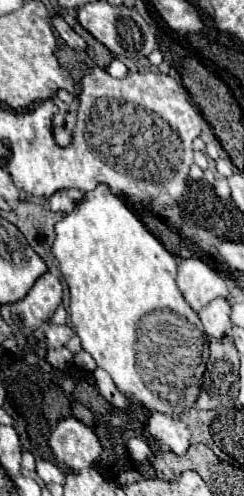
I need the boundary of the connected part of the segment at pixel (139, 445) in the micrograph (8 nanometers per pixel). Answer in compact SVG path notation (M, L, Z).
M130 438L130 442L128 442L128 452L130 452L130 456L132 456L136 462L144 462L144 460L152 454L152 450L148 448L148 444L146 444L144 440L138 440L138 438Z

